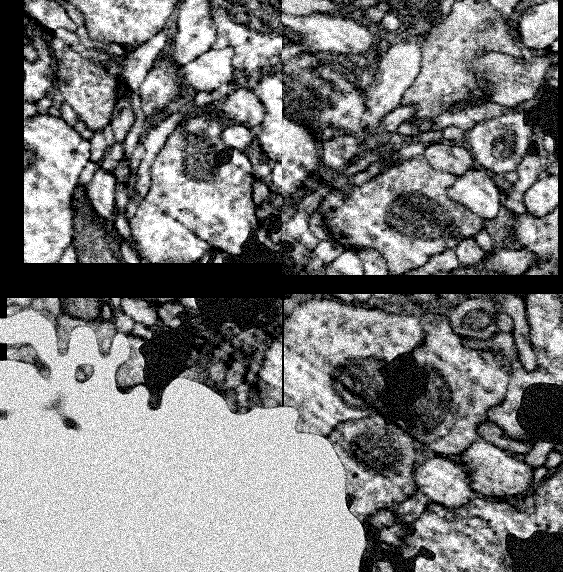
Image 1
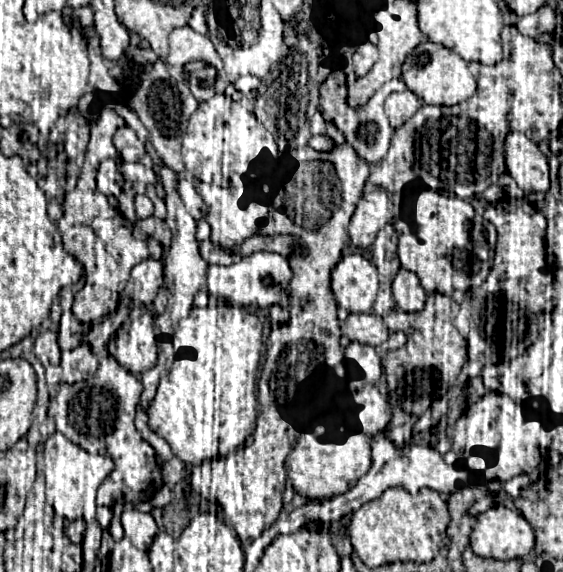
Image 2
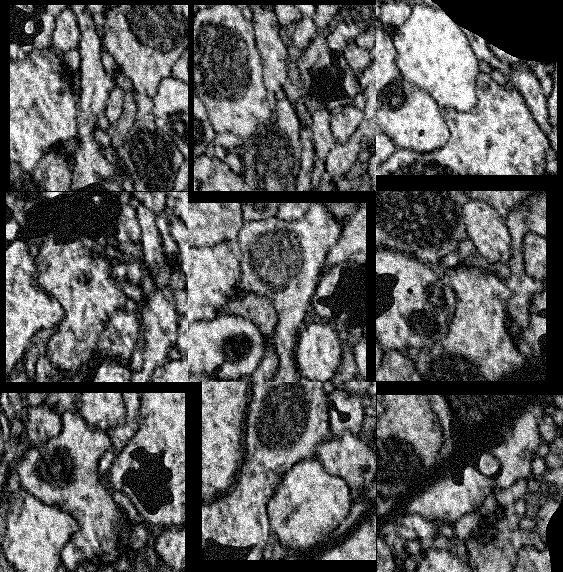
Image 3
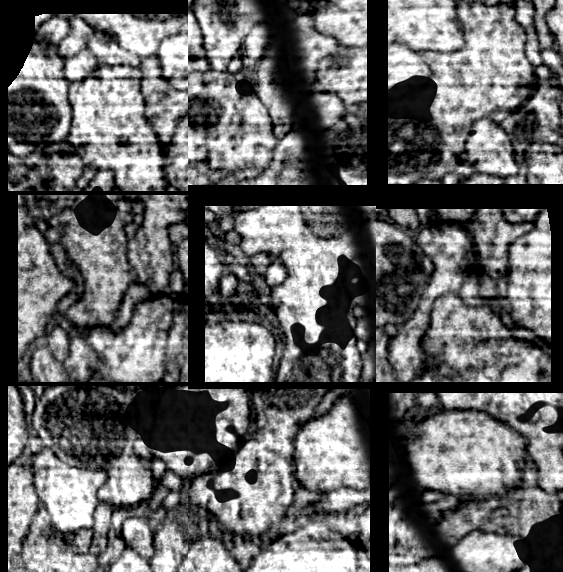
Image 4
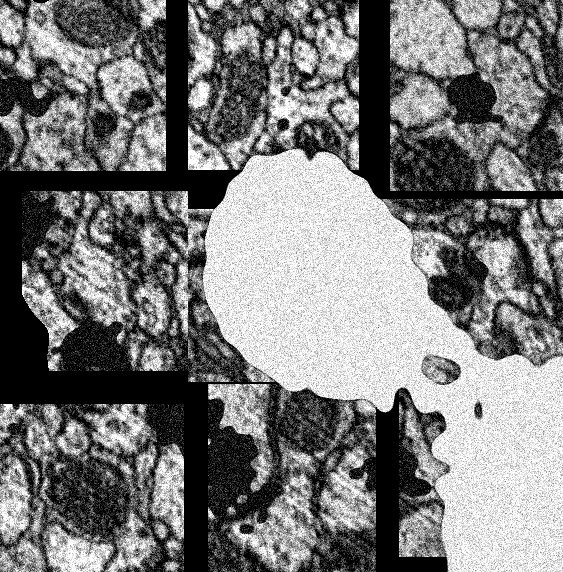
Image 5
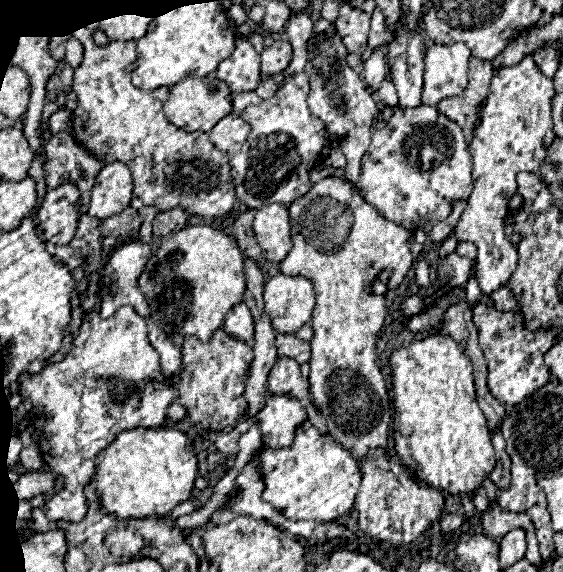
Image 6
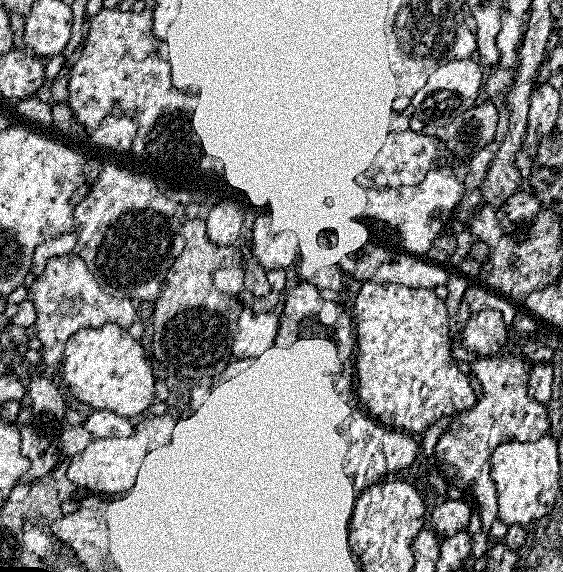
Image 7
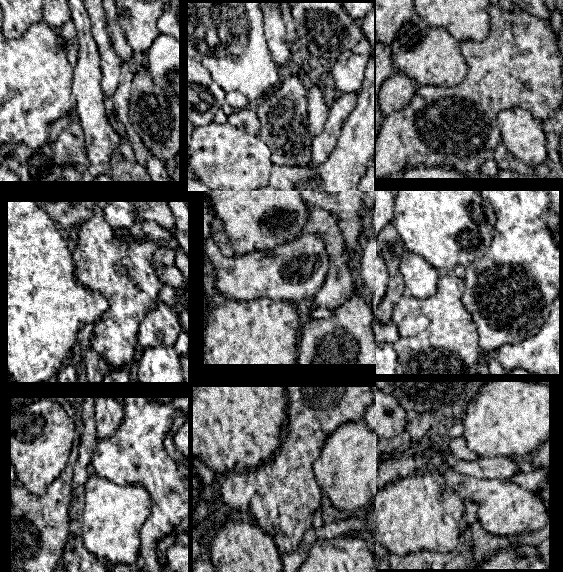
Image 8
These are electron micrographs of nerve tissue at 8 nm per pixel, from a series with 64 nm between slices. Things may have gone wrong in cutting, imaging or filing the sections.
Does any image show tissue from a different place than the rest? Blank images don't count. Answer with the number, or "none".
1

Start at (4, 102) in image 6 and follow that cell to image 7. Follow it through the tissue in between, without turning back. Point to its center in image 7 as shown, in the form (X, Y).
(47, 26)

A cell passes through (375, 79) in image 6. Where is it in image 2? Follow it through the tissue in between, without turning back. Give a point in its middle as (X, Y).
(245, 84)

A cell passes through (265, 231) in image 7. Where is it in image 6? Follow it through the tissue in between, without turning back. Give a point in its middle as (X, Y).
(289, 299)

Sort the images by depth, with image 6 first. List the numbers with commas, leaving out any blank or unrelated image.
6, 4, 5, 2, 3, 8, 7

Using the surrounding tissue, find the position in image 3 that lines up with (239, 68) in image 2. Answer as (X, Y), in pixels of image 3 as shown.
(223, 120)

